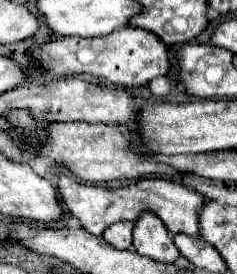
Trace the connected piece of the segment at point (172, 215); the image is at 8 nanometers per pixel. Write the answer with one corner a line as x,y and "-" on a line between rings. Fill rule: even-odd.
61,174
59,194
61,194
63,206
75,218
79,218
79,222
85,226
87,232
95,236
101,236
103,230
115,222
123,222
123,220
137,222
143,212
153,212
171,234
183,232
183,234
195,236
199,234
199,210
205,204
203,194
191,188
185,188
177,182
171,182
171,180
141,180
131,186
109,190
101,186
85,186
85,184
79,184
73,176

